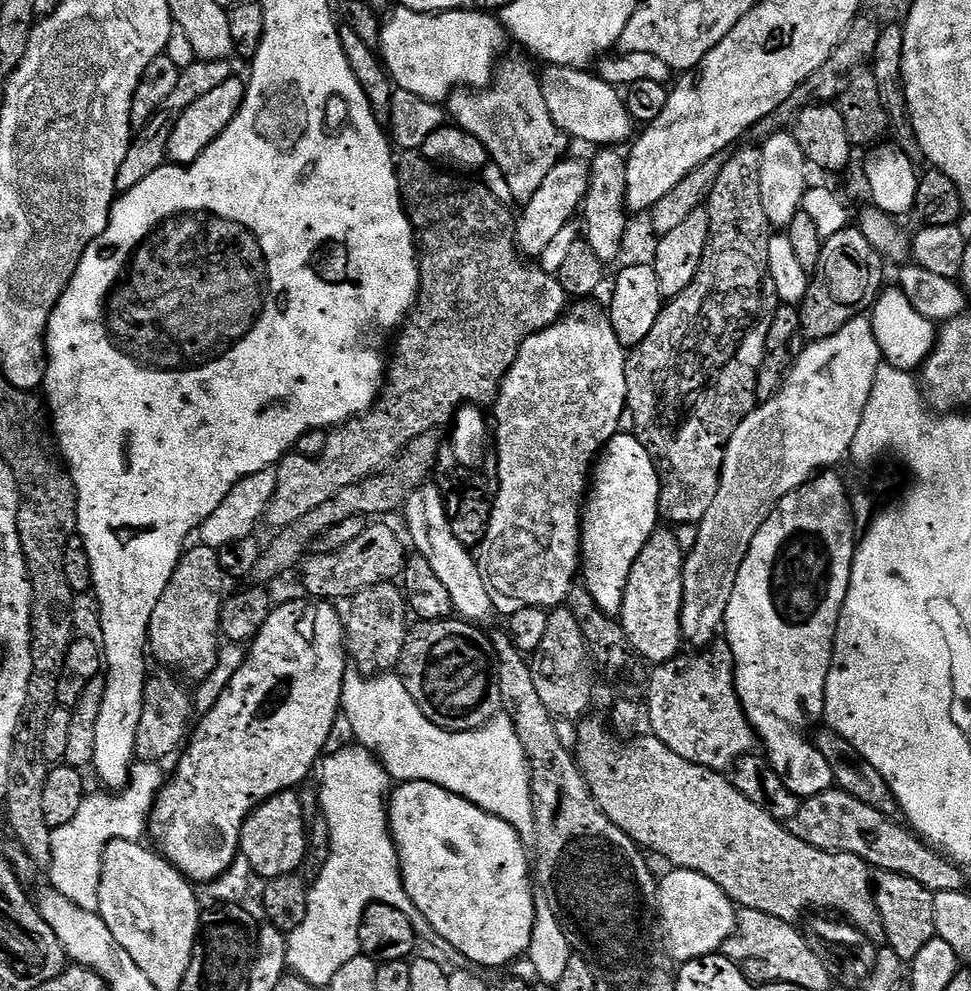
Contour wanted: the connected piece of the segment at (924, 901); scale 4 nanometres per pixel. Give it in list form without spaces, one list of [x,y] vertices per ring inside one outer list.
[[[882,871],[875,873],[874,891],[878,914],[882,914],[882,926],[886,926],[887,947],[892,948],[894,954],[898,954],[898,958],[902,958],[906,962],[918,958],[918,954],[922,954],[922,950],[926,947],[926,942],[937,939],[936,923],[934,922],[934,894],[918,882],[914,882],[914,878]]]

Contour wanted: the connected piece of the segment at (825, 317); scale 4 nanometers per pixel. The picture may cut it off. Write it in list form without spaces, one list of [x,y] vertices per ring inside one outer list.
[[[849,226],[838,230],[838,234],[830,234],[830,238],[825,240],[822,246],[818,266],[811,273],[804,301],[798,305],[800,309],[800,330],[805,337],[809,341],[830,338],[834,334],[838,334],[838,330],[842,330],[842,326],[846,326],[846,322],[865,315],[876,303],[877,296],[885,287],[884,267],[886,267],[884,257],[880,255],[878,250],[874,250],[874,246],[870,246],[870,241],[866,238],[866,234],[862,234],[860,227]]]

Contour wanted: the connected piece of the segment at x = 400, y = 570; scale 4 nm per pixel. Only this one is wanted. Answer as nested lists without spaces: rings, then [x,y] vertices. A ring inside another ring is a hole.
[[[372,522],[362,530],[362,534],[358,534],[358,538],[354,538],[354,542],[350,542],[350,546],[342,546],[342,550],[334,554],[309,555],[302,564],[304,588],[308,591],[305,593],[325,602],[348,602],[374,584],[392,582],[403,577],[406,551],[402,536],[401,540],[388,522]]]

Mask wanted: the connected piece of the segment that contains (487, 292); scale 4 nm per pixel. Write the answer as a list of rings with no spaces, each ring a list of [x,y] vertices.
[[[418,150],[405,151],[401,156],[404,157],[399,157],[396,160],[396,177],[400,183],[400,197],[404,199],[404,209],[408,211],[408,217],[416,234],[416,246],[420,262],[420,293],[416,299],[416,306],[409,312],[408,319],[404,321],[398,335],[395,337],[394,348],[396,344],[396,353],[393,356],[391,353],[390,363],[386,368],[386,383],[379,400],[372,405],[372,409],[369,412],[352,417],[345,424],[331,429],[328,432],[326,446],[320,456],[313,458],[299,454],[289,454],[279,464],[275,465],[276,490],[266,513],[266,524],[269,524],[272,530],[290,526],[290,522],[298,522],[298,518],[310,514],[317,506],[322,506],[322,502],[327,502],[329,498],[334,498],[334,494],[338,494],[338,490],[346,490],[346,486],[354,486],[354,482],[362,482],[374,474],[383,472],[399,457],[404,449],[410,446],[410,442],[414,442],[414,438],[443,429],[443,424],[444,427],[451,425],[456,418],[456,413],[461,408],[465,406],[495,405],[496,398],[500,395],[502,382],[506,378],[510,366],[514,366],[522,342],[526,342],[528,336],[546,330],[549,326],[555,324],[561,316],[565,315],[566,309],[569,307],[570,298],[562,290],[559,279],[553,273],[542,270],[535,263],[526,262],[520,249],[517,248],[516,220],[514,216],[508,213],[510,211],[509,205],[498,202],[498,198],[494,198],[494,194],[490,194],[490,190],[479,179],[465,178],[463,175],[453,174],[445,169],[438,168],[435,164],[431,164]]]

